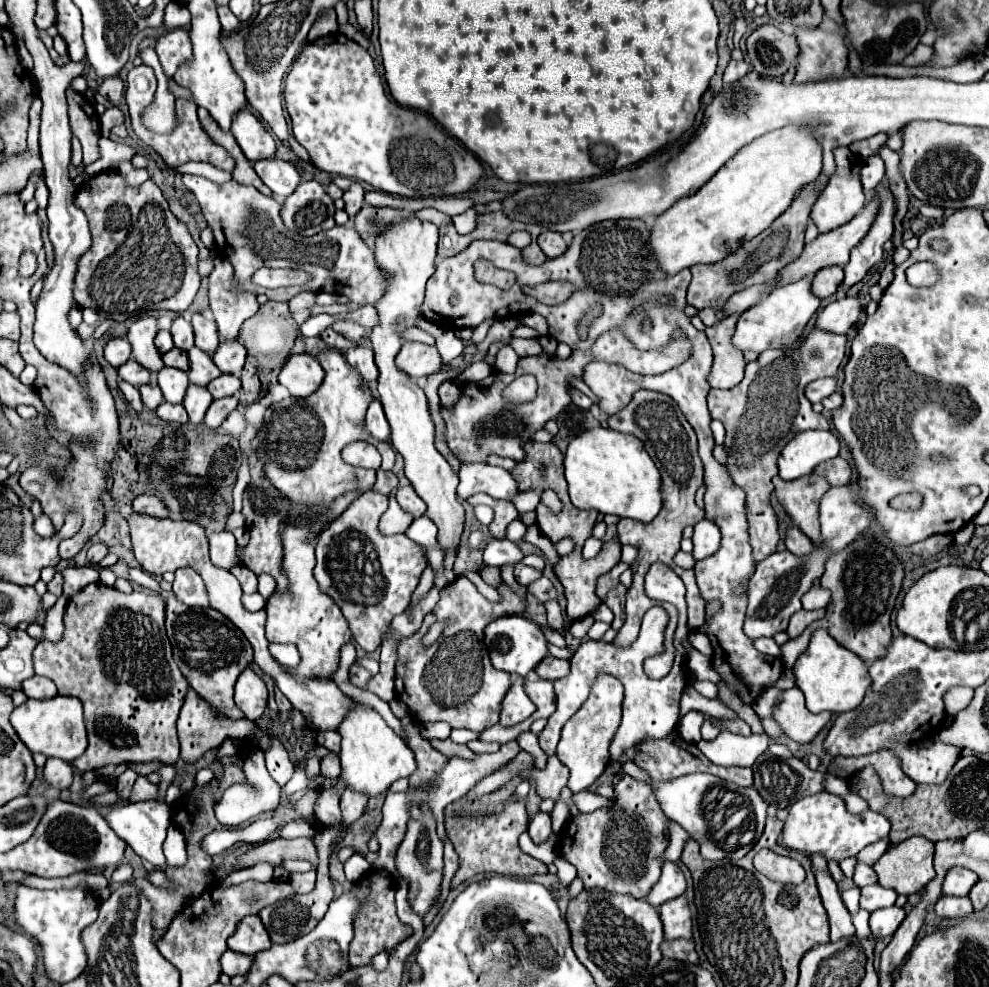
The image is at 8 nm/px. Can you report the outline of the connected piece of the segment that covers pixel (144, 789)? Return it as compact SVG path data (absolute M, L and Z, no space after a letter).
M138 777L132 789L130 801L144 801L144 799L156 799L158 797L158 787L152 785L146 777Z

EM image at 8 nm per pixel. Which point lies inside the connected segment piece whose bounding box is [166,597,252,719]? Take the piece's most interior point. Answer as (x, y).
(211, 653)

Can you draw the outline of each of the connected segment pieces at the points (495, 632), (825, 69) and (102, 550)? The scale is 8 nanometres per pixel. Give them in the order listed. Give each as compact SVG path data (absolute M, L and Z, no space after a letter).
M508 615L508 617L500 617L500 619L492 621L486 627L484 643L490 651L490 659L496 669L502 669L508 673L518 673L522 677L526 677L530 671L534 671L538 667L538 663L542 663L542 659L546 659L546 655L548 655L548 641L542 635L540 625L524 615Z
M794 27L794 37L798 41L800 53L796 57L796 83L822 81L828 77L842 77L848 65L848 47L840 31L826 31L822 27Z
M94 543L94 545L88 549L88 561L90 561L92 565L100 563L100 559L106 557L106 555L108 555L108 545L106 545L106 543Z

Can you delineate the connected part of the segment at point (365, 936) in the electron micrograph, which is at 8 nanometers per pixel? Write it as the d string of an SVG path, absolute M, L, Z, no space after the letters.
M380 875L370 877L370 897L366 901L366 907L362 909L362 915L354 923L356 935L350 943L350 953L348 953L350 965L354 965L354 967L368 965L376 953L386 951L386 949L394 949L402 939L406 939L410 935L410 927L400 923L400 919L396 915L394 891L396 891L396 883L392 879L386 879Z

